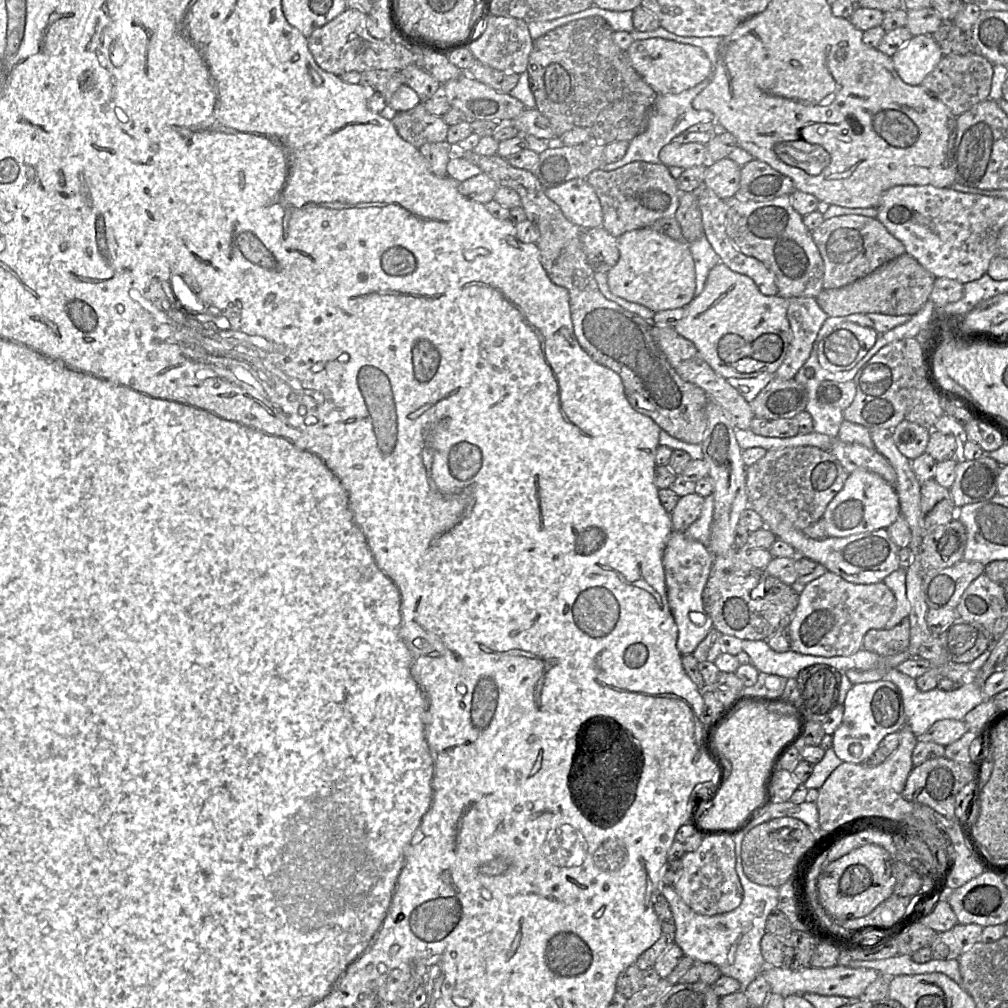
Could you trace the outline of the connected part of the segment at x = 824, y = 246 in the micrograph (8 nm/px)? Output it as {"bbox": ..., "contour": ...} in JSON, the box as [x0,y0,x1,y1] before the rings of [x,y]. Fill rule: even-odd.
{"bbox":[811,215,906,289],"contour":[[[862,215],[832,217],[824,220],[811,233],[824,263],[823,289],[835,289],[851,284],[906,253],[903,243],[895,238],[878,219]]]}

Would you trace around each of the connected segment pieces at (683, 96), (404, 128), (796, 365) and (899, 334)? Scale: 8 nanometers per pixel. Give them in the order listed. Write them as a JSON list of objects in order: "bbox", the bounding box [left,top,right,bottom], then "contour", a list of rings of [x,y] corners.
[{"bbox":[600,76,714,171],"contour":[[[711,76],[696,86],[682,91],[678,94],[657,94],[654,104],[648,110],[647,127],[638,133],[629,142],[625,155],[618,161],[602,165],[600,169],[605,171],[616,170],[630,162],[642,161],[649,163],[660,163],[659,152],[662,147],[685,132],[691,126],[702,122],[714,122],[714,115],[708,110],[695,110],[692,106],[693,99],[702,92],[711,82]]]},{"bbox":[391,103,449,149],"contour":[[[424,103],[397,112],[391,122],[398,134],[417,149],[423,144],[442,142],[447,138],[449,125],[441,116],[430,114],[424,108]]]},{"bbox":[775,297,828,380],"contour":[[[814,297],[788,299],[787,318],[792,332],[792,341],[787,355],[775,373],[775,377],[789,380],[810,357],[817,335],[828,318]]]},{"bbox":[862,300,936,366],"contour":[[[929,300],[923,307],[921,312],[917,312],[904,324],[879,334],[873,347],[862,358],[863,366],[885,345],[903,339],[915,338],[918,333],[927,327],[936,316],[936,306]]]}]

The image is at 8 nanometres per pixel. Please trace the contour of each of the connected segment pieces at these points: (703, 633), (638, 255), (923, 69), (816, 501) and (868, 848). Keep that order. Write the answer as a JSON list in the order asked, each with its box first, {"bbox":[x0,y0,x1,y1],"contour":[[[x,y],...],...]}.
[{"bbox":[662,531,714,656],"contour":[[[672,531],[662,557],[666,595],[671,614],[678,628],[677,649],[681,656],[692,654],[698,644],[707,636],[713,628],[712,619],[703,606],[702,594],[712,567],[714,556],[700,542],[689,538],[686,533]]]},{"bbox":[607,227,696,313],"contour":[[[651,227],[628,231],[617,237],[619,260],[607,273],[610,291],[642,304],[654,313],[685,308],[695,297],[696,276],[689,243],[675,240]]]},{"bbox":[892,35,942,86],"contour":[[[919,35],[912,36],[892,59],[902,81],[911,86],[919,86],[942,57],[941,49],[930,35]]]},{"bbox":[746,446,849,530],"contour":[[[814,446],[768,450],[763,458],[746,468],[749,504],[771,507],[780,512],[795,528],[803,530],[823,517],[828,504],[843,488],[848,476],[849,473],[830,451]]]},{"bbox":[818,844,896,920],"contour":[[[866,844],[831,862],[818,878],[819,901],[834,920],[852,920],[871,913],[888,899],[896,884],[894,861],[881,846]]]}]

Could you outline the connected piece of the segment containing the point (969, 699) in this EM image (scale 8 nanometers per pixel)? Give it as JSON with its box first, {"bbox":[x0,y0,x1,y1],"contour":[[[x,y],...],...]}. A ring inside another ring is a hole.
{"bbox":[884,668,985,738],"contour":[[[896,668],[888,669],[884,680],[891,681],[900,690],[906,724],[909,725],[917,738],[936,721],[943,719],[963,720],[969,711],[985,700],[982,686],[979,683],[964,684],[953,691],[943,691],[936,687],[924,692],[917,688],[915,679],[899,672]]]}

